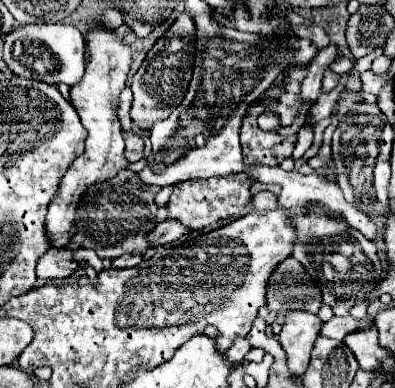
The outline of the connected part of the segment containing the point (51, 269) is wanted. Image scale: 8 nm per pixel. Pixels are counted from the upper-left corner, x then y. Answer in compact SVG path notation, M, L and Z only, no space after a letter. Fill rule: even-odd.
M51 247L39 261L37 261L37 277L39 279L63 279L69 277L79 263L73 261L73 253L69 249Z

